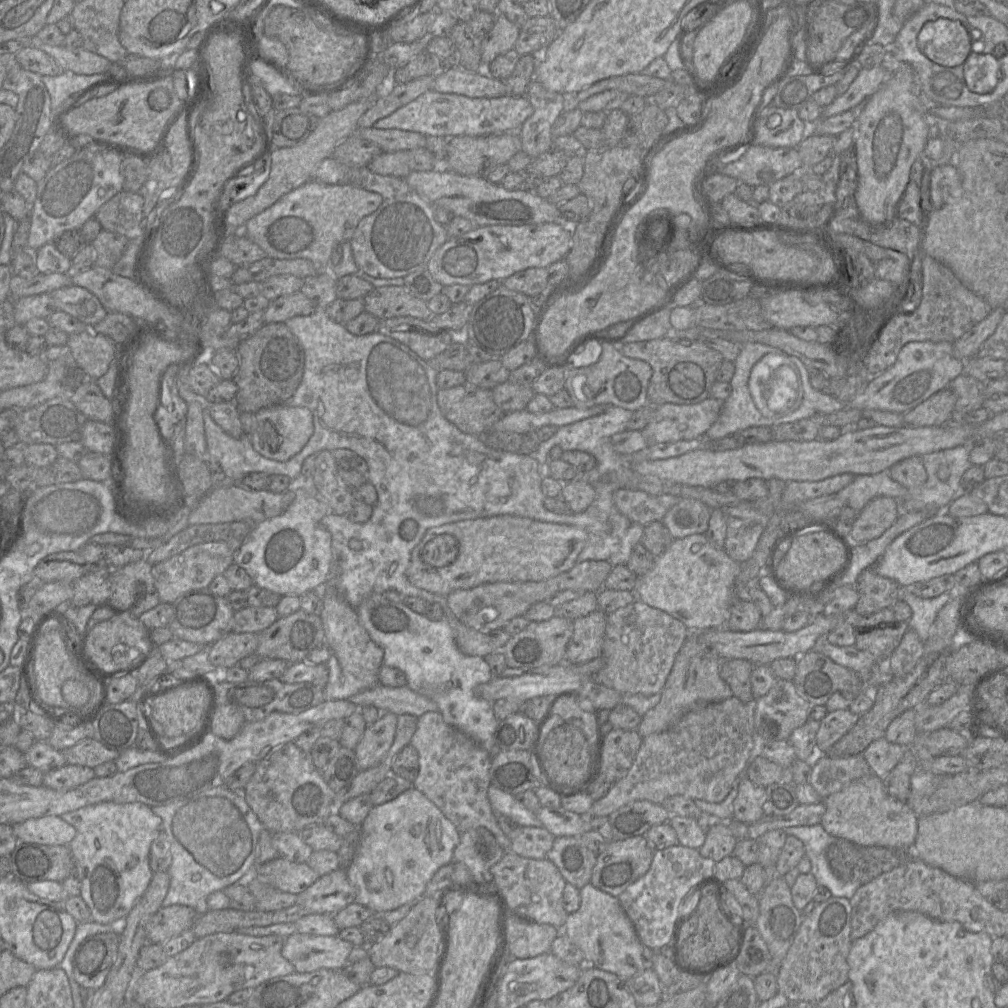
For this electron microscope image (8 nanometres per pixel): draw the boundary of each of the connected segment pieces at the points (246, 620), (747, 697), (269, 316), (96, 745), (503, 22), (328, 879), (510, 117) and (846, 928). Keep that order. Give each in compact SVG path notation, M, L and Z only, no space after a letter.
M246 606L235 611L232 632L259 634L278 618L275 607Z
M744 659L723 660L720 676L730 687L733 696L743 703L755 700L751 689L751 673L755 665Z
M298 291L269 302L264 312L264 323L285 322L295 316L310 315L315 310L317 310L316 303Z
M87 737L63 751L67 764L94 768L108 761L115 761L119 752L108 749L93 737Z
M496 13L492 29L482 39L481 59L488 66L498 55L514 48L520 29L503 14Z
M337 869L320 876L310 887L298 894L296 904L308 910L309 914L333 915L348 904L355 902L355 898L356 889L349 882L345 870Z
M429 90L415 100L379 119L373 125L378 129L401 129L424 136L451 138L456 136L486 136L516 132L533 114L534 109L525 95L504 95L496 98L471 98L455 93Z
M833 896L817 904L810 914L803 917L777 974L779 993L782 993L790 1002L817 1004L848 981L847 958L853 942L851 918L850 900Z

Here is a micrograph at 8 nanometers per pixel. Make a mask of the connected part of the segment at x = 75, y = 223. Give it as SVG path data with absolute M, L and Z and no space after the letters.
M94 141L90 146L77 149L76 153L55 167L51 167L46 176L37 183L37 196L32 206L31 227L27 249L36 252L47 243L53 243L65 231L81 228L84 223L95 216L98 209L123 190L124 178L121 173L123 157L108 151Z

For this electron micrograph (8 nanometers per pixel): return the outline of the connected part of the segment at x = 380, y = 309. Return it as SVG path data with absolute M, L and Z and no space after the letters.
M404 285L374 288L363 299L365 312L379 320L405 316L429 320L432 316L427 302L413 296Z

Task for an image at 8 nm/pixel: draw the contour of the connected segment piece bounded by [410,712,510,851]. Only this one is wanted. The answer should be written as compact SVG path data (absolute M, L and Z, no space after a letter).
M426 712L418 717L417 729L410 745L417 750L419 756L419 772L412 782L412 787L432 801L460 833L480 827L486 828L505 851L510 850L510 839L500 829L488 799L489 770L493 754L487 752L464 732L447 724L440 712Z

